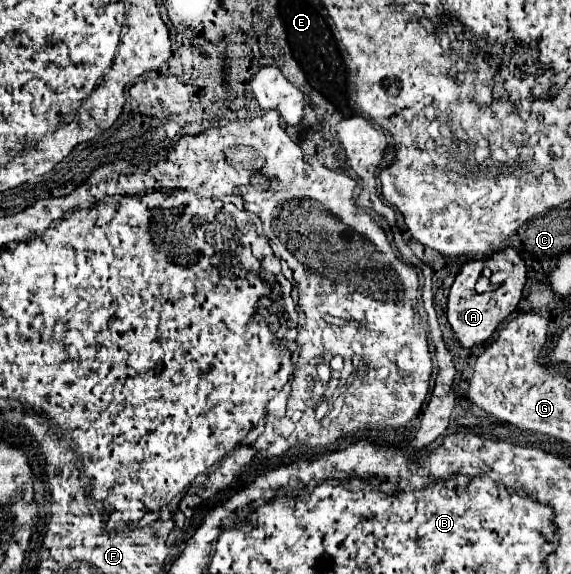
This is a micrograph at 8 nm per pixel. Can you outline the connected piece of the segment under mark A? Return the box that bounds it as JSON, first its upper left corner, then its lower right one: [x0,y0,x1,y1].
[446,249,526,349]

